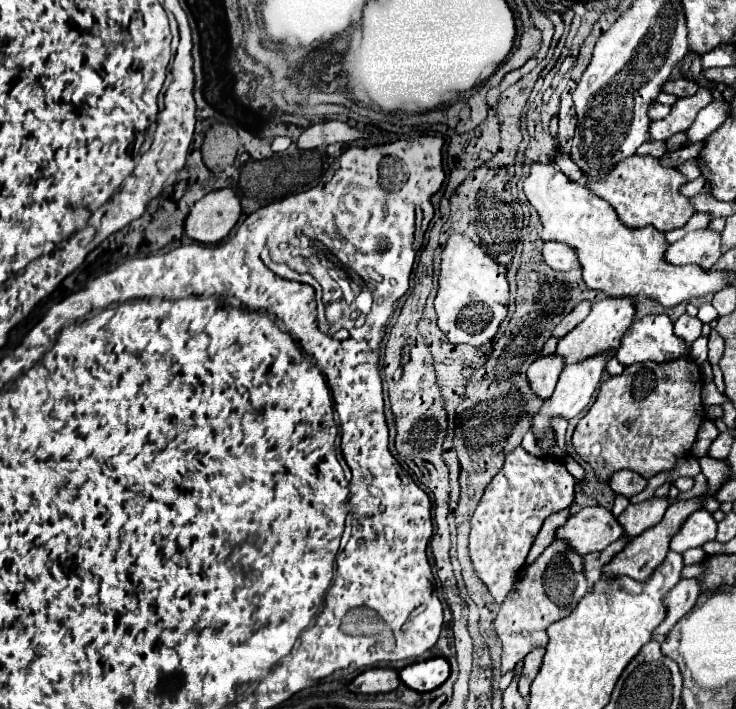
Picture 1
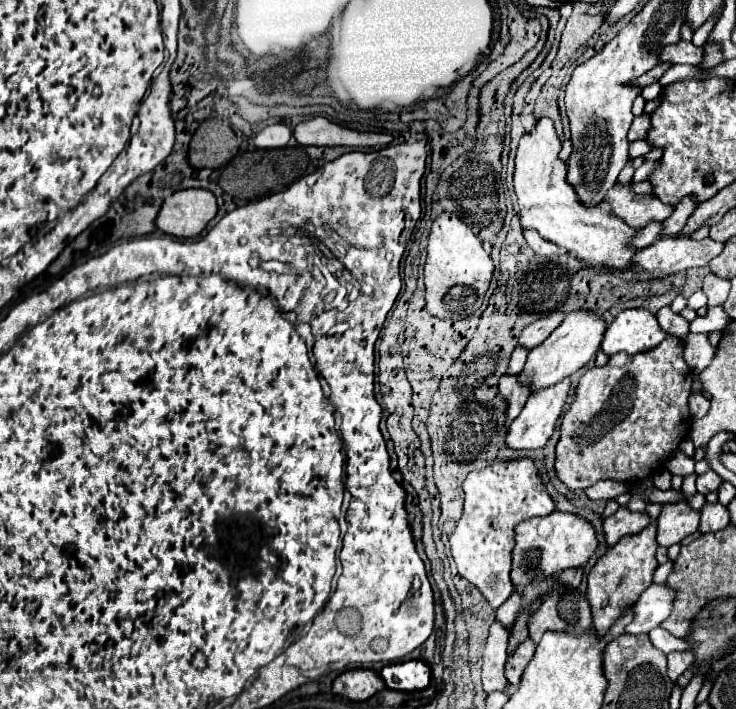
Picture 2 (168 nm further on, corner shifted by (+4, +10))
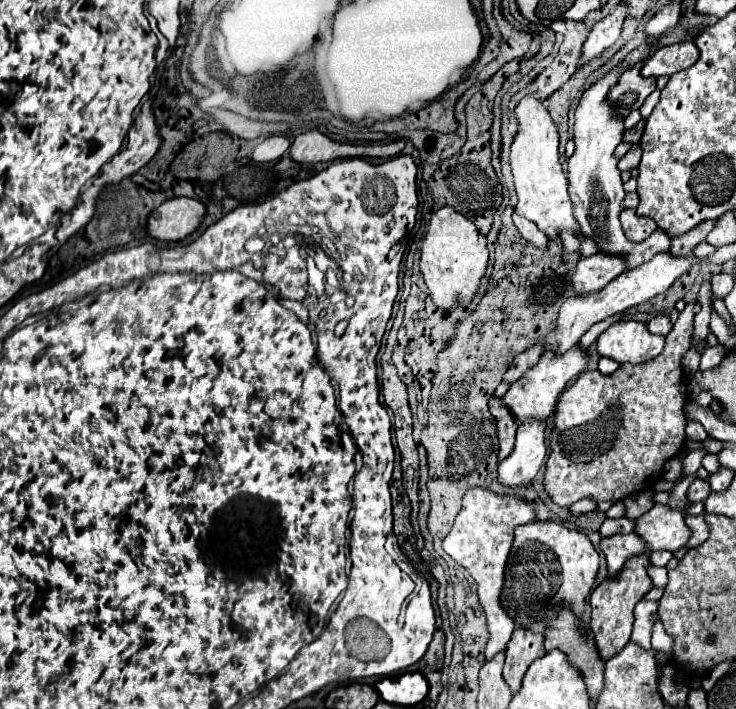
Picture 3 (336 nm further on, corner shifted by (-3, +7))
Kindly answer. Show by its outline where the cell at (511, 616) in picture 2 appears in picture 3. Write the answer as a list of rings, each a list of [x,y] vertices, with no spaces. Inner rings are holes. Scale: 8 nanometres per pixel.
[[[517,625],[515,633],[511,635],[511,641],[507,645],[507,659],[505,659],[505,667],[503,667],[503,677],[513,693],[519,691],[523,675],[529,669],[529,665],[543,655],[545,655],[543,635],[531,633],[529,629]]]

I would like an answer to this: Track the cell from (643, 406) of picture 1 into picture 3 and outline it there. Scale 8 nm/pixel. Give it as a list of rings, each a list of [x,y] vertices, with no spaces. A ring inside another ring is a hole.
[[[691,303],[681,311],[659,357],[639,365],[621,363],[619,369],[611,375],[603,375],[601,371],[583,371],[579,379],[561,393],[557,403],[555,429],[551,435],[551,455],[547,459],[545,473],[545,491],[557,505],[565,507],[583,497],[595,497],[597,501],[617,501],[631,495],[633,491],[645,491],[655,481],[663,479],[665,463],[679,455],[685,447],[687,417],[683,415],[683,407],[689,399],[689,383],[683,373],[681,359],[691,347],[693,317],[695,311]]]

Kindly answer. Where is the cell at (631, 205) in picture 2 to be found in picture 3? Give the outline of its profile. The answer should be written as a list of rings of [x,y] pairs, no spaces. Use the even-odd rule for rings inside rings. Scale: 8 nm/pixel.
[[[623,209],[621,211],[621,225],[623,225],[625,237],[629,241],[635,241],[635,243],[645,241],[657,229],[655,221],[651,221],[649,217],[639,217],[635,213],[635,209]]]

